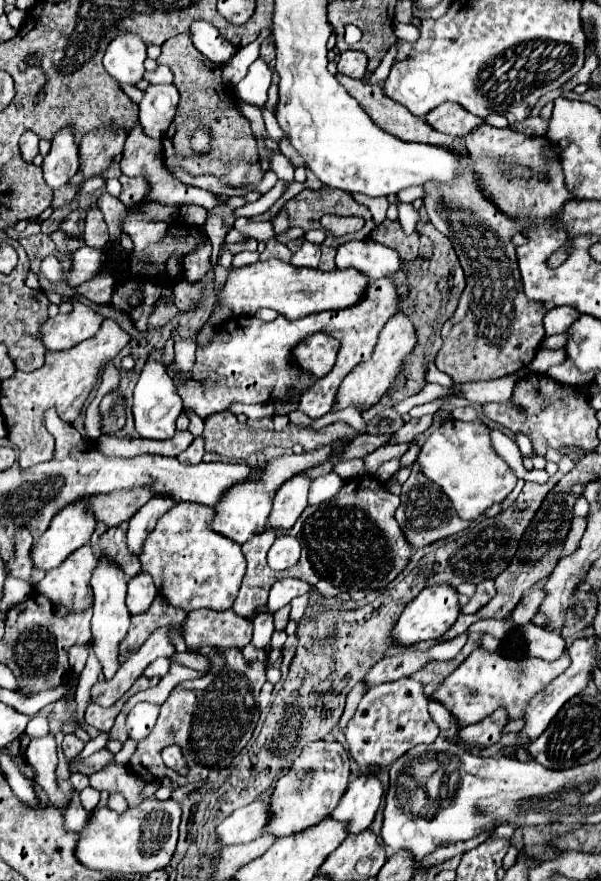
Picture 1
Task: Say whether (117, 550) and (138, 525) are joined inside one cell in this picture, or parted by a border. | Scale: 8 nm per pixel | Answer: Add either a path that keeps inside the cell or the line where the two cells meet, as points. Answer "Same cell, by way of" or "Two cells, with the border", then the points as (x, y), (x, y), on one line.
Two cells, with the border (127, 523), (127, 549), (129, 550), (129, 553), (131, 553), (131, 555), (138, 557)

